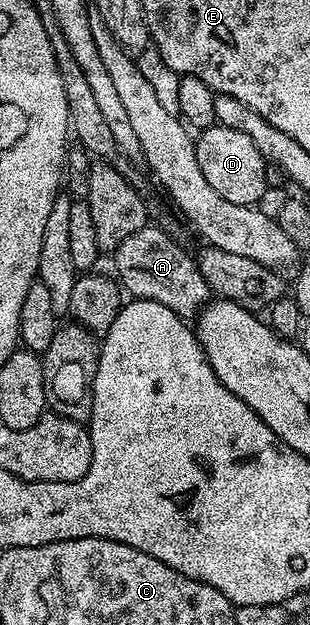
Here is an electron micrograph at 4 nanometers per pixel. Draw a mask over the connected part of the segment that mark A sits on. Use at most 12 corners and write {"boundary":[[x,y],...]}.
{"boundary":[[158,225],[121,240],[113,258],[132,299],[191,320],[212,292]]}

